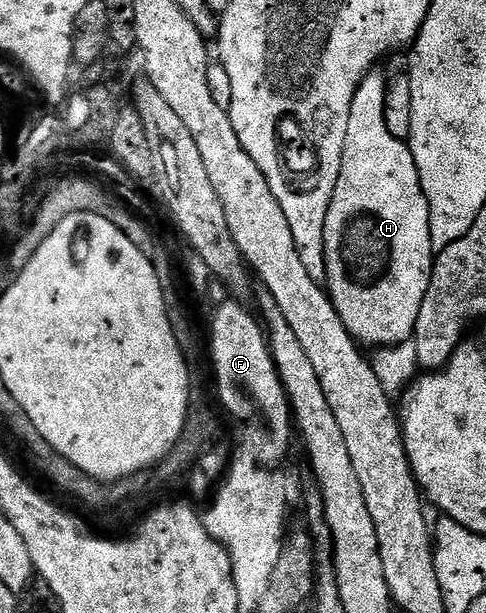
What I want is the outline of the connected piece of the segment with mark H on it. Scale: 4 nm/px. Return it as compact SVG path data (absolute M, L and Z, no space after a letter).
M375 74L363 78L349 109L340 176L329 201L324 227L325 290L345 329L356 343L370 349L395 347L414 336L433 262L431 210L421 189L413 153L404 140L390 135L385 125L387 79Z

